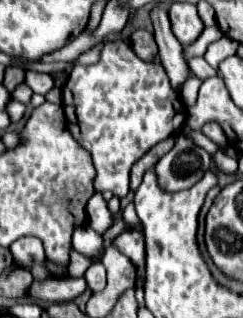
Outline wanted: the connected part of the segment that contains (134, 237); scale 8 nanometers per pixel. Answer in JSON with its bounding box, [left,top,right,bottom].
[112,231,146,287]

